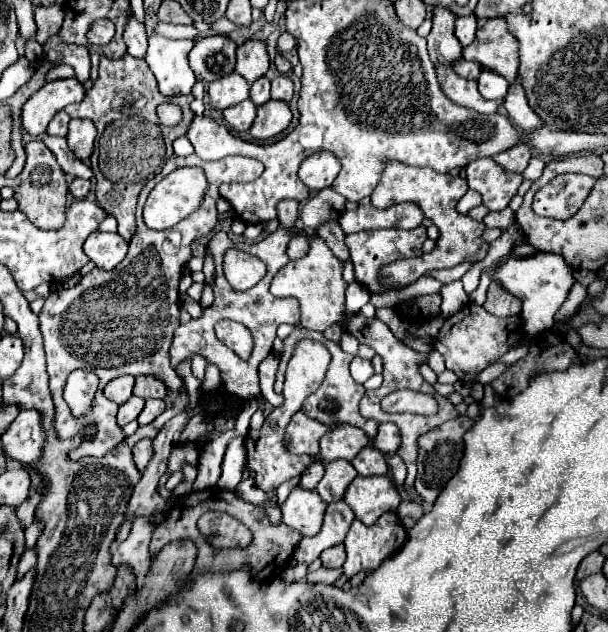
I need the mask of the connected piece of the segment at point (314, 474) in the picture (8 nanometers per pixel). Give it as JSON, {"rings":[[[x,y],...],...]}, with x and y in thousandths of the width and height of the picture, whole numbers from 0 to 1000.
{"rings":[[[531,733],[512,736],[512,742],[505,742],[505,748],[498,748],[498,755],[495,755],[495,761],[492,761],[492,771],[508,774],[508,777],[518,777],[518,771],[521,771],[521,764],[528,761],[531,748],[535,748]]]}

